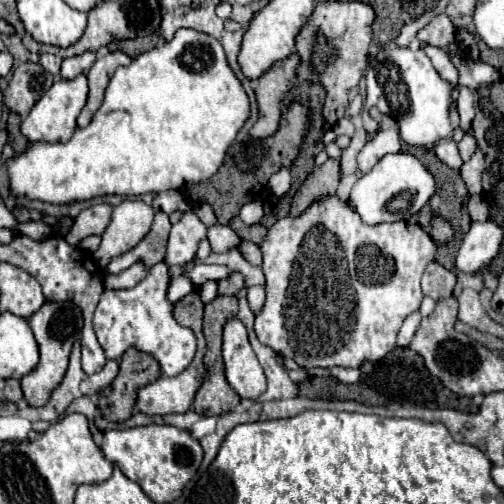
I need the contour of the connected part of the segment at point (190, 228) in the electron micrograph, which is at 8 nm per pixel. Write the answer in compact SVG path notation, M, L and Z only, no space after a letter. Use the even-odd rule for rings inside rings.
M186 212L180 222L176 222L168 236L168 250L164 262L168 266L184 266L196 258L198 242L206 238L206 226L198 220L194 212Z

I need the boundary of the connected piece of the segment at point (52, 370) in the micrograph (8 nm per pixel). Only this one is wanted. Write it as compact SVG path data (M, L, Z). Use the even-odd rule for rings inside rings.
M44 302L42 308L28 318L28 324L30 324L30 328L34 332L34 338L38 342L38 348L40 348L40 362L32 372L28 372L20 380L20 384L22 384L24 398L26 398L26 402L30 406L44 406L48 402L52 390L64 378L64 372L68 368L68 356L70 356L72 344L80 338L82 312L72 302ZM76 318L78 318L78 328L76 328Z

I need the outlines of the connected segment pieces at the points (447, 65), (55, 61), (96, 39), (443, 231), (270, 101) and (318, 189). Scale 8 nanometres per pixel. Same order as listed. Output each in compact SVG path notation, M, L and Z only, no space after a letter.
M428 44L428 46L422 46L422 50L424 50L426 56L432 60L434 68L436 68L436 72L440 74L442 80L446 80L446 82L450 82L450 84L456 84L456 82L458 82L458 70L454 68L454 64L450 62L450 58L448 58L440 48Z
M42 54L42 56L40 56L40 64L42 64L44 70L52 72L54 76L60 74L60 58L56 58L54 54Z
M100 2L88 12L88 26L80 40L68 48L60 48L58 56L70 58L86 50L98 50L100 46L110 44L112 40L126 38L128 22L122 12L120 2Z
M434 218L432 220L432 236L440 242L448 242L452 238L452 226L442 218Z
M296 54L278 60L268 72L264 72L254 88L258 102L258 120L250 128L252 138L268 138L276 132L280 122L280 98L294 84L294 70L300 58Z
M328 158L322 166L314 168L312 174L304 180L304 184L300 186L300 190L296 192L294 200L292 200L292 216L298 216L300 212L304 212L314 200L336 192L340 182L340 162L334 158Z

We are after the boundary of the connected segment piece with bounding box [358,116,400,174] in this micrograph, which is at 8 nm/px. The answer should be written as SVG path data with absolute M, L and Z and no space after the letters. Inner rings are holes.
M386 116L380 120L380 130L372 136L372 140L366 142L366 146L358 154L358 168L362 174L370 172L372 166L388 152L398 152L400 150L400 136L396 128L396 120Z

